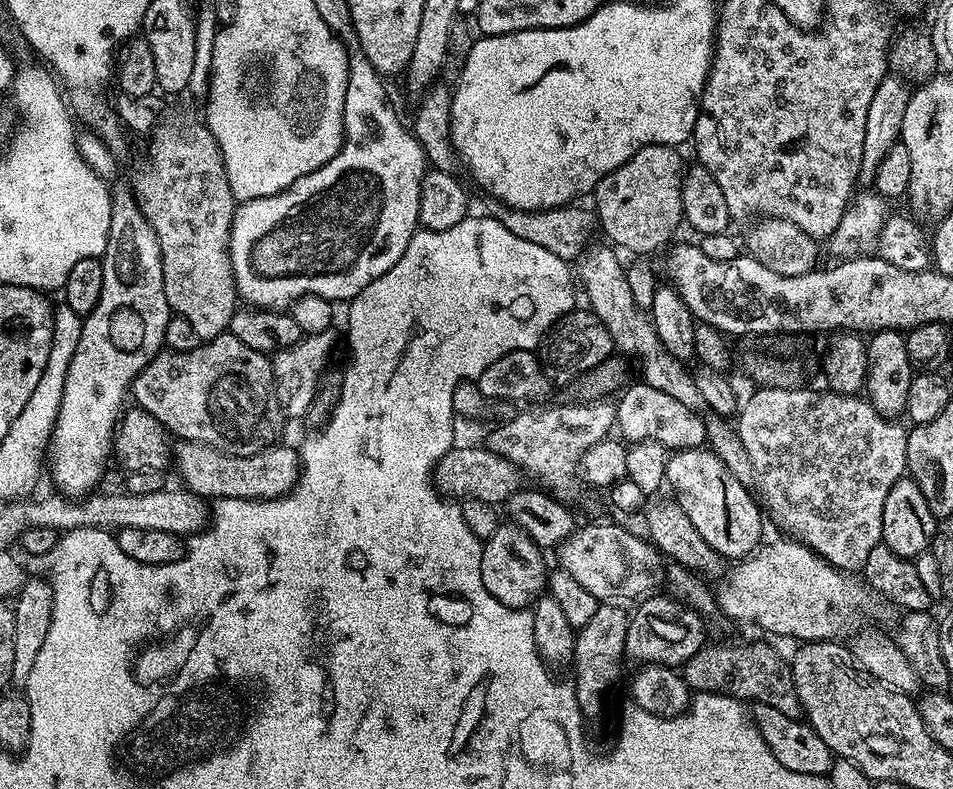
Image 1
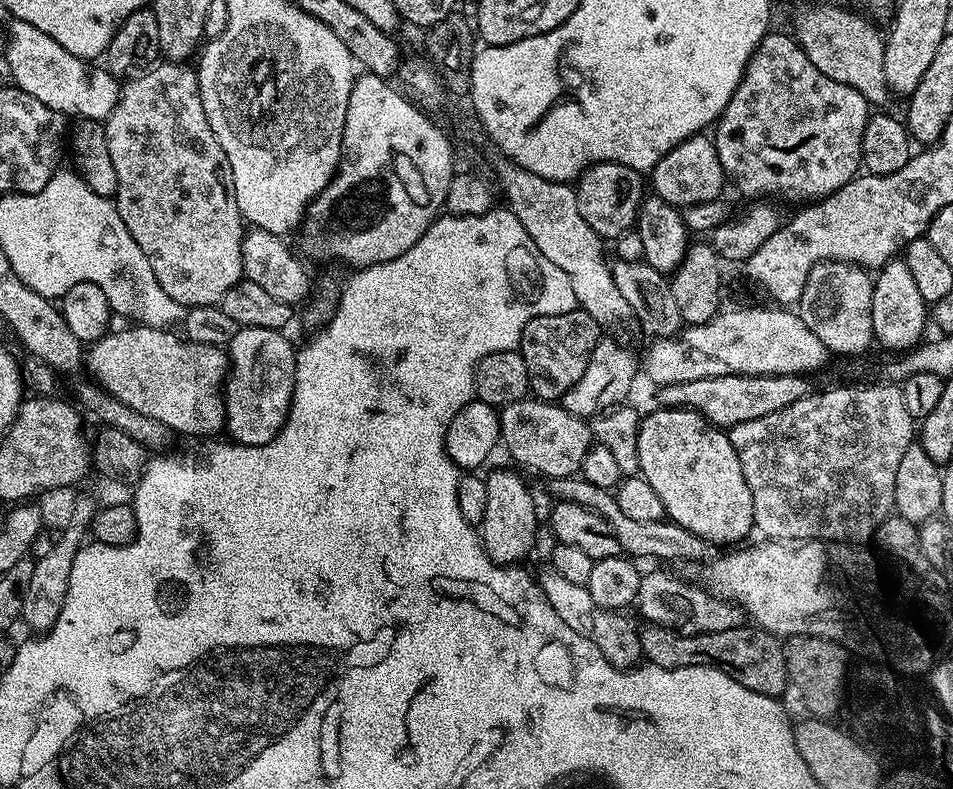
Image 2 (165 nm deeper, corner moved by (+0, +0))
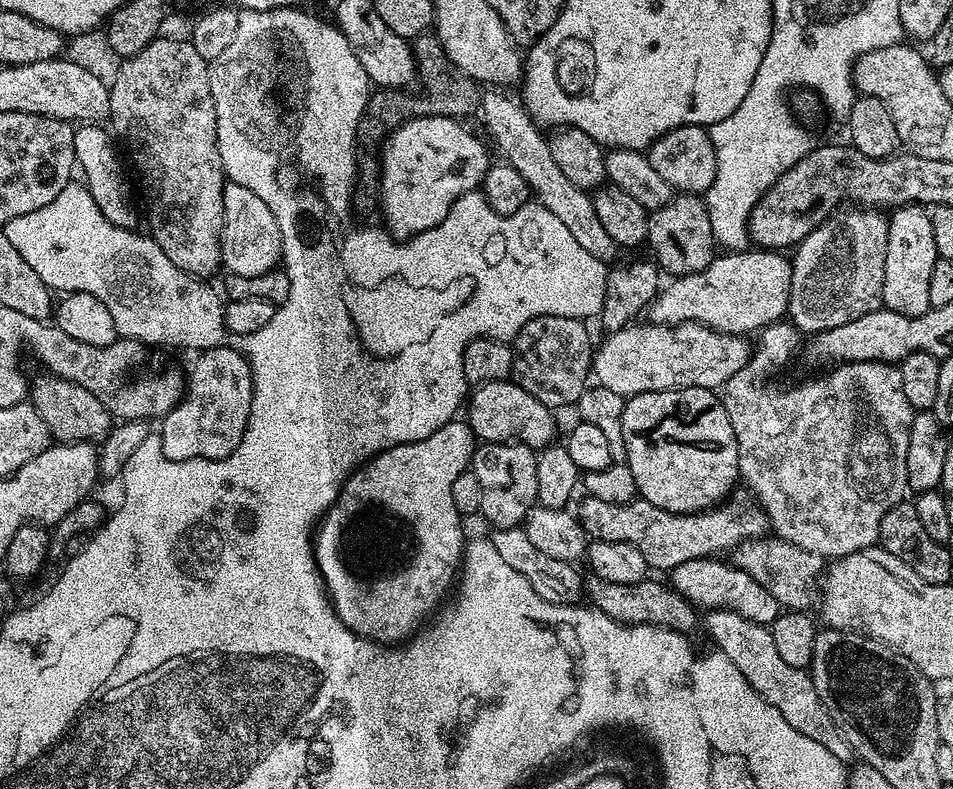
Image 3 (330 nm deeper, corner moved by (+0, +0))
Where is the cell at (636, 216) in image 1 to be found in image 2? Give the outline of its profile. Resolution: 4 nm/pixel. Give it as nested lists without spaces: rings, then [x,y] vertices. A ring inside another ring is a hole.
[[[621,164],[592,165],[575,181],[574,189],[582,218],[603,238],[615,238],[629,231],[637,223],[640,206],[646,199],[645,177]]]

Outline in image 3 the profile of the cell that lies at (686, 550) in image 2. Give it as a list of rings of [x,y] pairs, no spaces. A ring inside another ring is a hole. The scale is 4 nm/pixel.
[[[779,538],[768,539],[747,540],[745,544],[732,549],[730,564],[750,574],[755,582],[764,586],[777,599],[781,609],[808,612],[811,604],[813,607],[818,600],[818,585],[826,568],[825,557],[810,550],[802,550]]]

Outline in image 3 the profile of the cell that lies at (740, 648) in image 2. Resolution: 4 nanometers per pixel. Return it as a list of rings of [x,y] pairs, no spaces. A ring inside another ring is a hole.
[[[589,575],[584,581],[587,603],[602,610],[602,614],[614,618],[614,622],[619,624],[657,624],[675,632],[692,634],[692,631],[698,628],[697,609],[667,583],[659,584],[652,579],[645,578],[633,584],[623,584],[606,582],[606,578]]]

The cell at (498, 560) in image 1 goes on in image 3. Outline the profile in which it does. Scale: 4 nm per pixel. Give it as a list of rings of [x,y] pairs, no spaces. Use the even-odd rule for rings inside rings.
[[[481,443],[472,456],[470,471],[482,485],[482,506],[479,515],[492,523],[493,529],[518,528],[528,518],[528,513],[537,507],[538,481],[537,453],[524,444]]]

